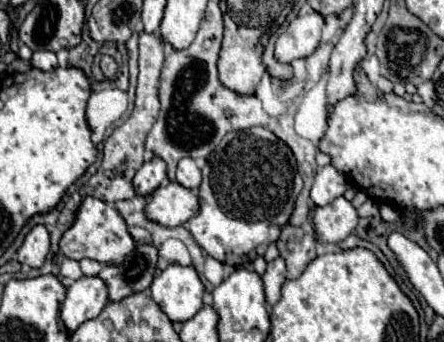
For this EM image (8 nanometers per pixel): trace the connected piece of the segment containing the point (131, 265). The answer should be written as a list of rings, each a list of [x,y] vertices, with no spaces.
[[[138,245],[134,253],[126,257],[122,265],[104,267],[98,277],[106,281],[108,299],[122,301],[134,293],[146,291],[152,283],[152,275],[156,269],[158,251],[154,245]]]

